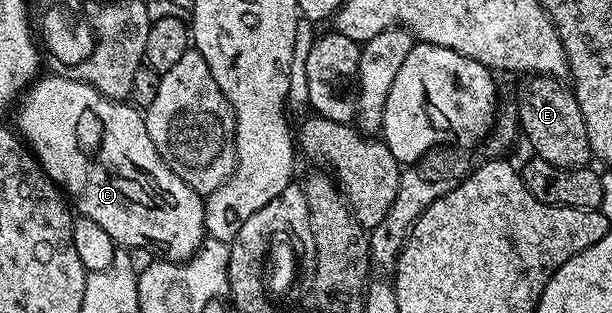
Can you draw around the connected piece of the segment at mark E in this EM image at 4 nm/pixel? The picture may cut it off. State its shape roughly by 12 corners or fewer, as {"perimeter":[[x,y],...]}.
{"perimeter":[[529,75],[515,112],[531,154],[555,167],[594,156],[575,94]]}

